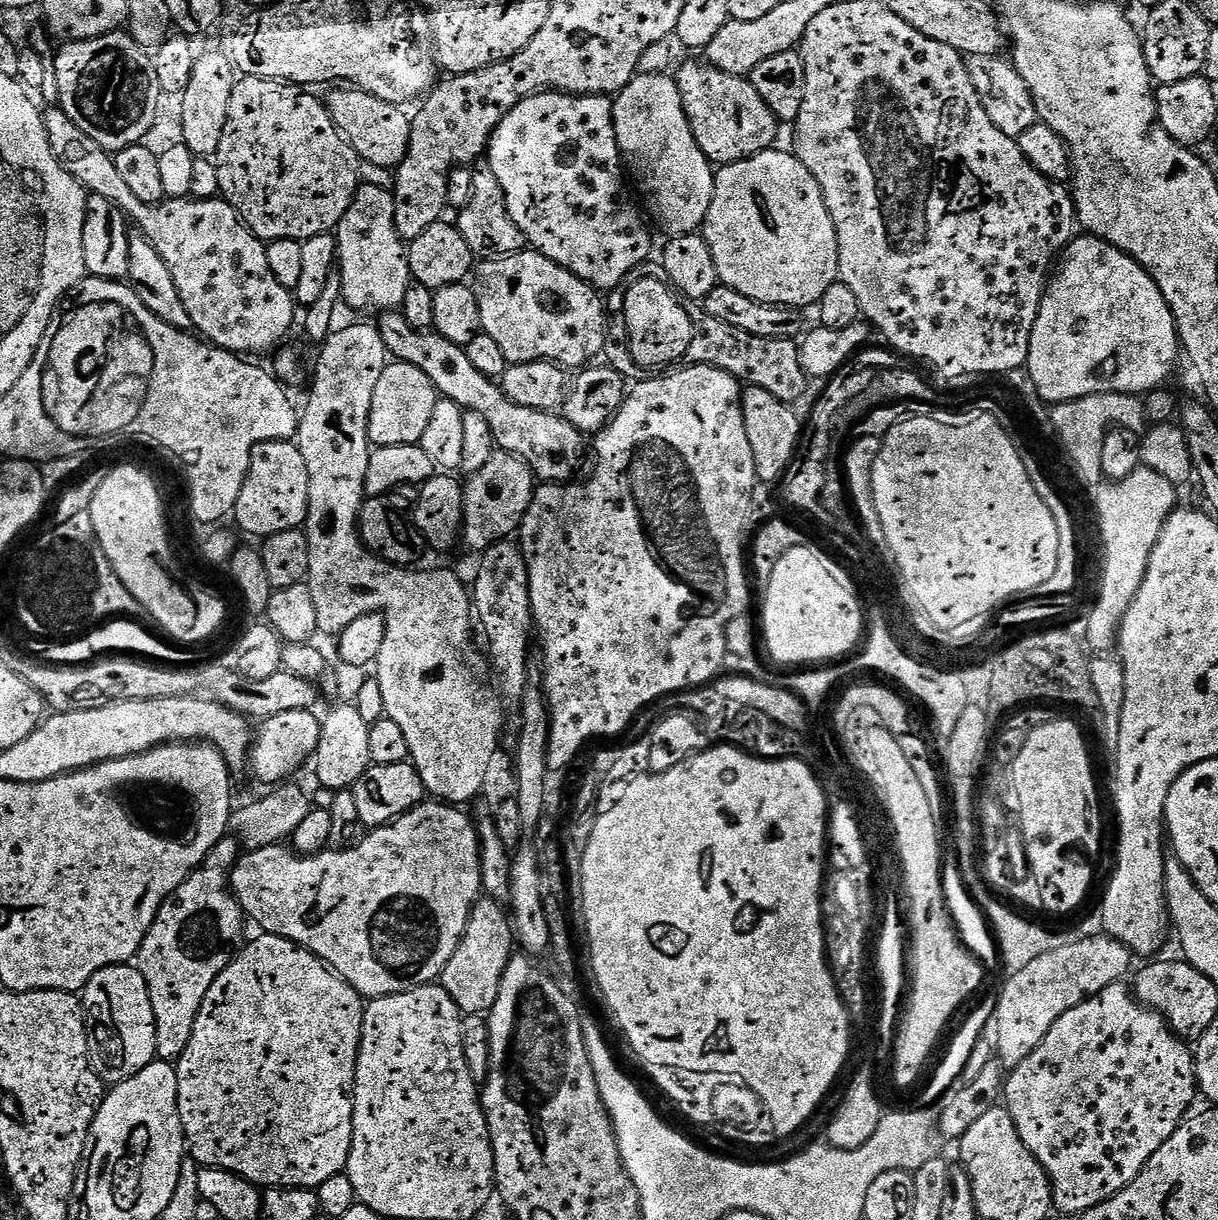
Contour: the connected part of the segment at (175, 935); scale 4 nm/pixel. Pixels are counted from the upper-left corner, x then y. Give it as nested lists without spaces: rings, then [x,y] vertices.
[[[235,839],[219,840],[204,863],[165,898],[135,954],[134,966],[150,990],[159,1059],[175,1062],[188,1049],[206,990],[230,966],[245,939],[246,917],[230,887],[231,870],[241,855],[241,845]]]

